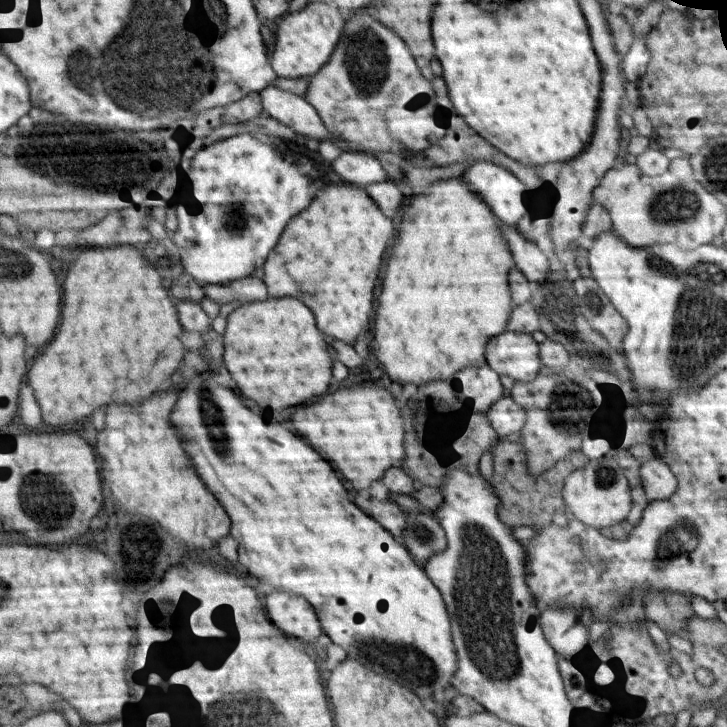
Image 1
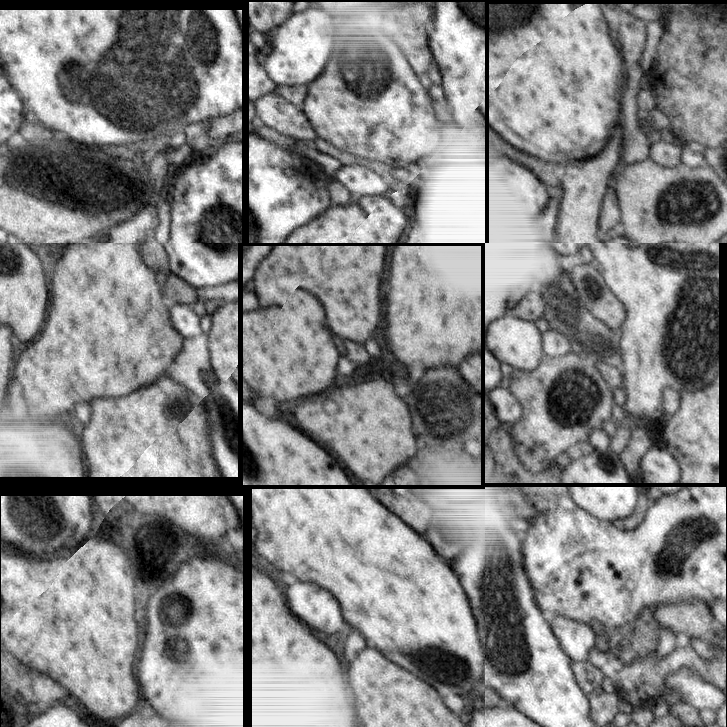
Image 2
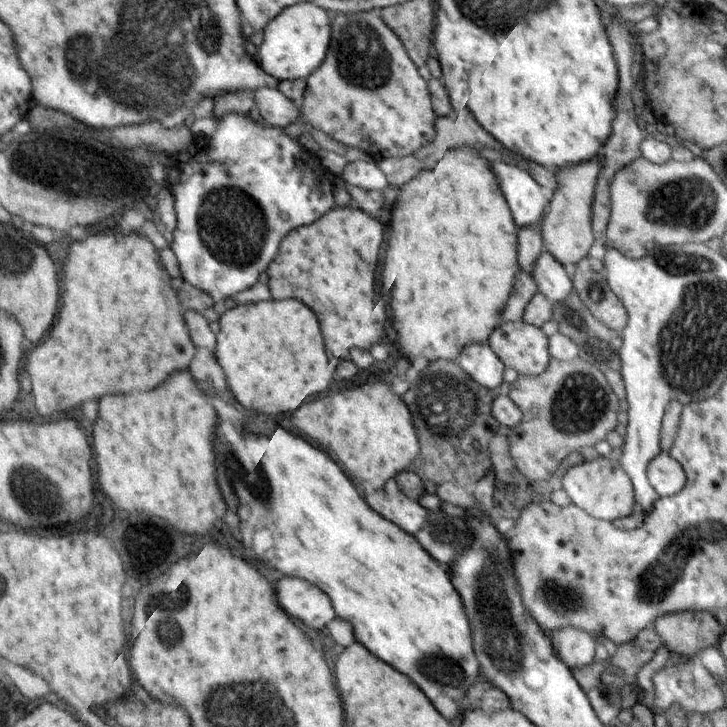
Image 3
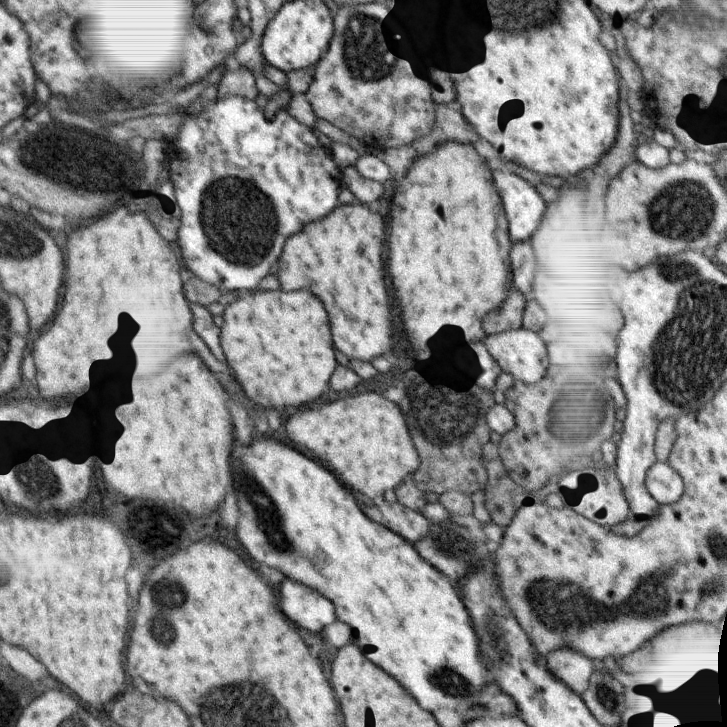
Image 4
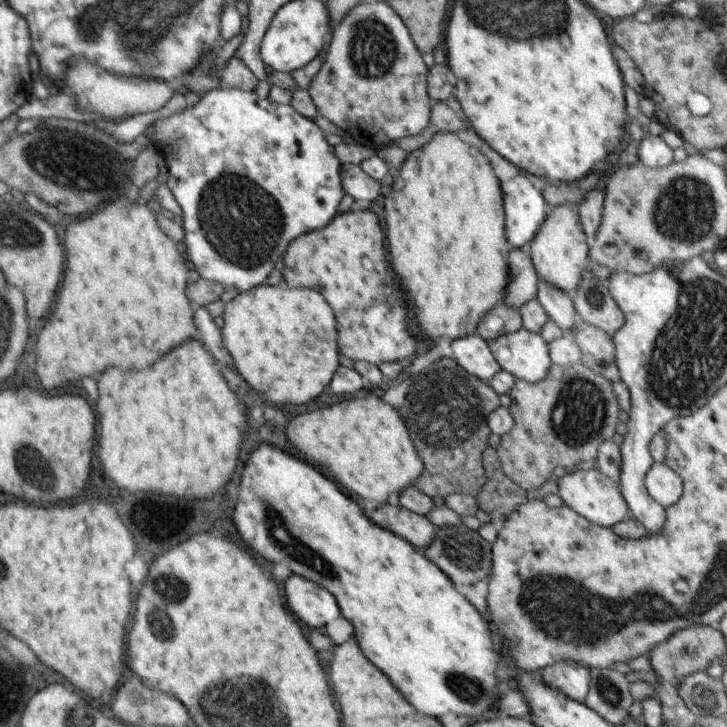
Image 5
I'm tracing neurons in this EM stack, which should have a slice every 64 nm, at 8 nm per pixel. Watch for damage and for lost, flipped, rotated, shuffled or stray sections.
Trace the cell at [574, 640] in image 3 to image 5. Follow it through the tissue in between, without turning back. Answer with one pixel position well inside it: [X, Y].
[571, 679]

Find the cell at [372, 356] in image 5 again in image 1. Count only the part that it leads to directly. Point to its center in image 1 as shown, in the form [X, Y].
[331, 256]

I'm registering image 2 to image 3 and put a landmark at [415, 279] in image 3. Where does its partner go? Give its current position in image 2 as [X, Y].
[416, 279]

